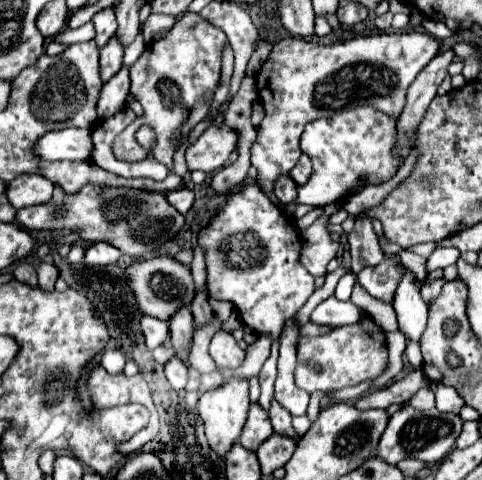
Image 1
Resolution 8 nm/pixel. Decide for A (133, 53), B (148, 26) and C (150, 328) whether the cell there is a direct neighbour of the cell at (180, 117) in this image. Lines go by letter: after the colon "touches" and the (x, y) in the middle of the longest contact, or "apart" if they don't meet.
A: touches (138, 56)
B: touches (164, 36)
C: apart

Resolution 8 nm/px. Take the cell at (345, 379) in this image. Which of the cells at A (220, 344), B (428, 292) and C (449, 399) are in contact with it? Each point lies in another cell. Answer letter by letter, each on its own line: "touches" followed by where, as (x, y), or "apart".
A: apart
B: apart
C: apart

